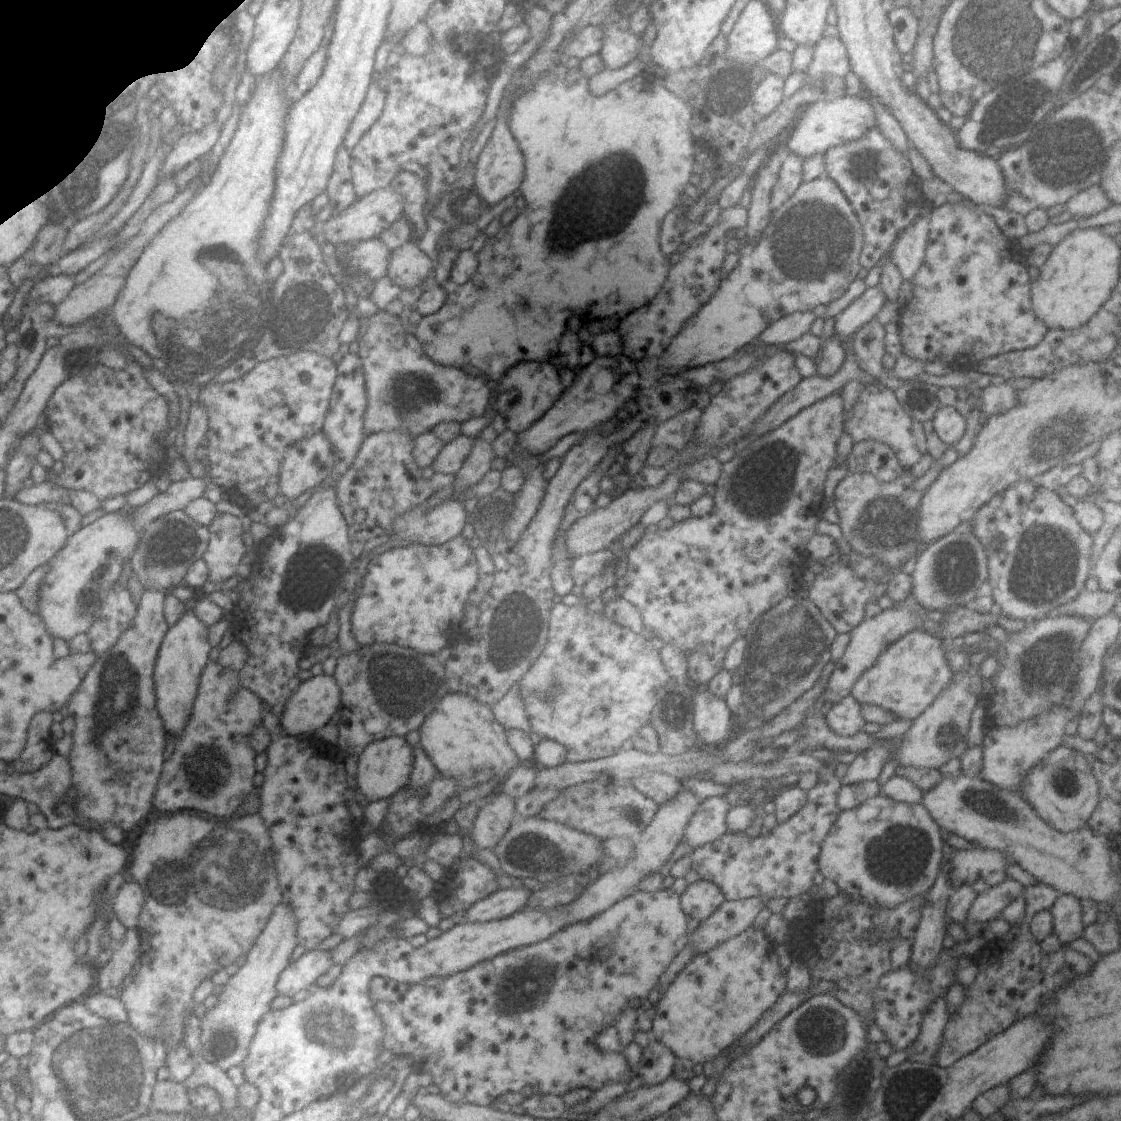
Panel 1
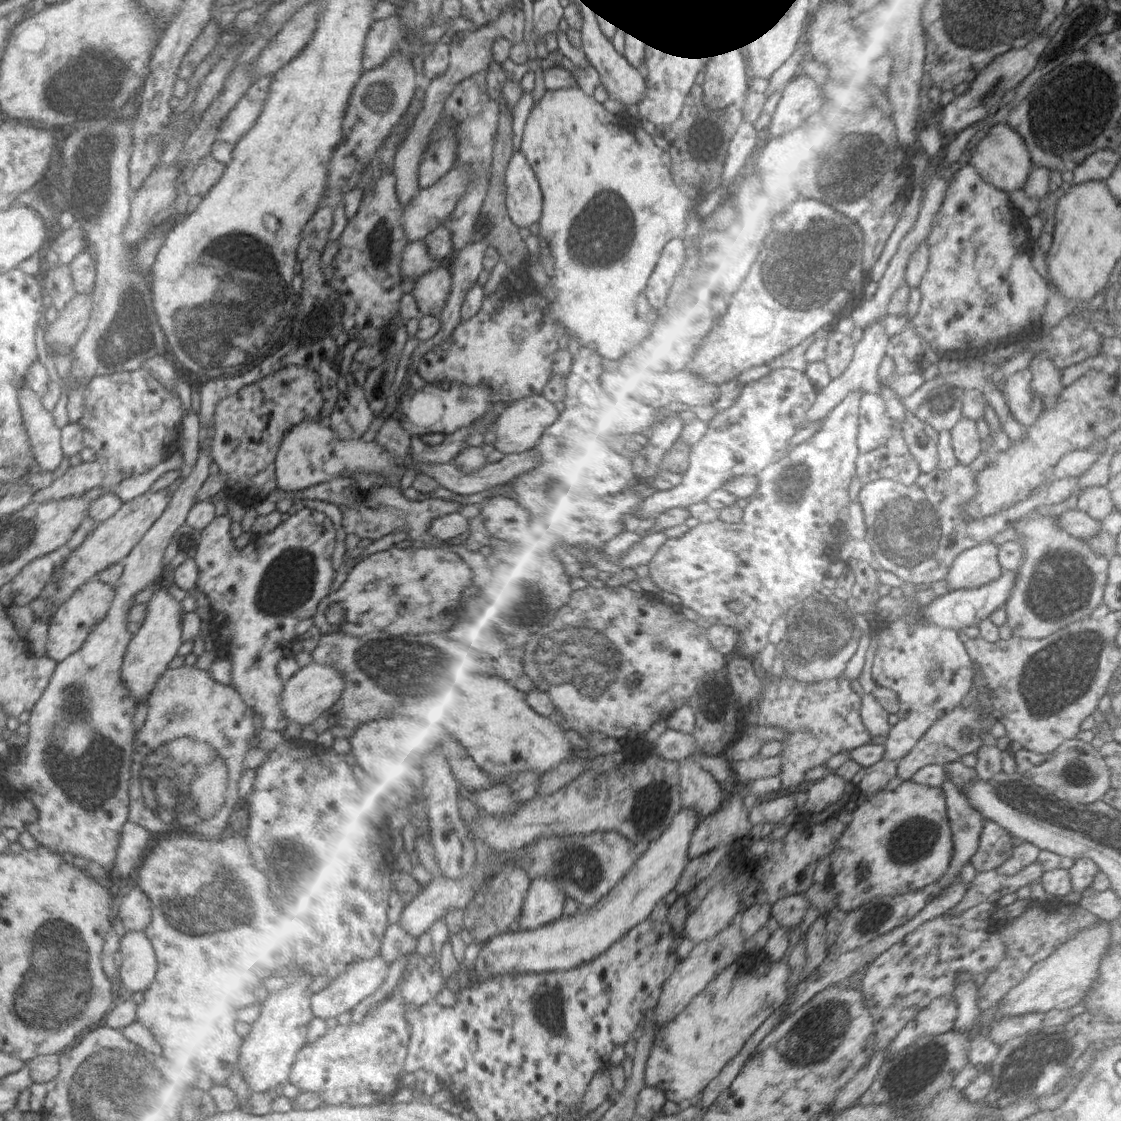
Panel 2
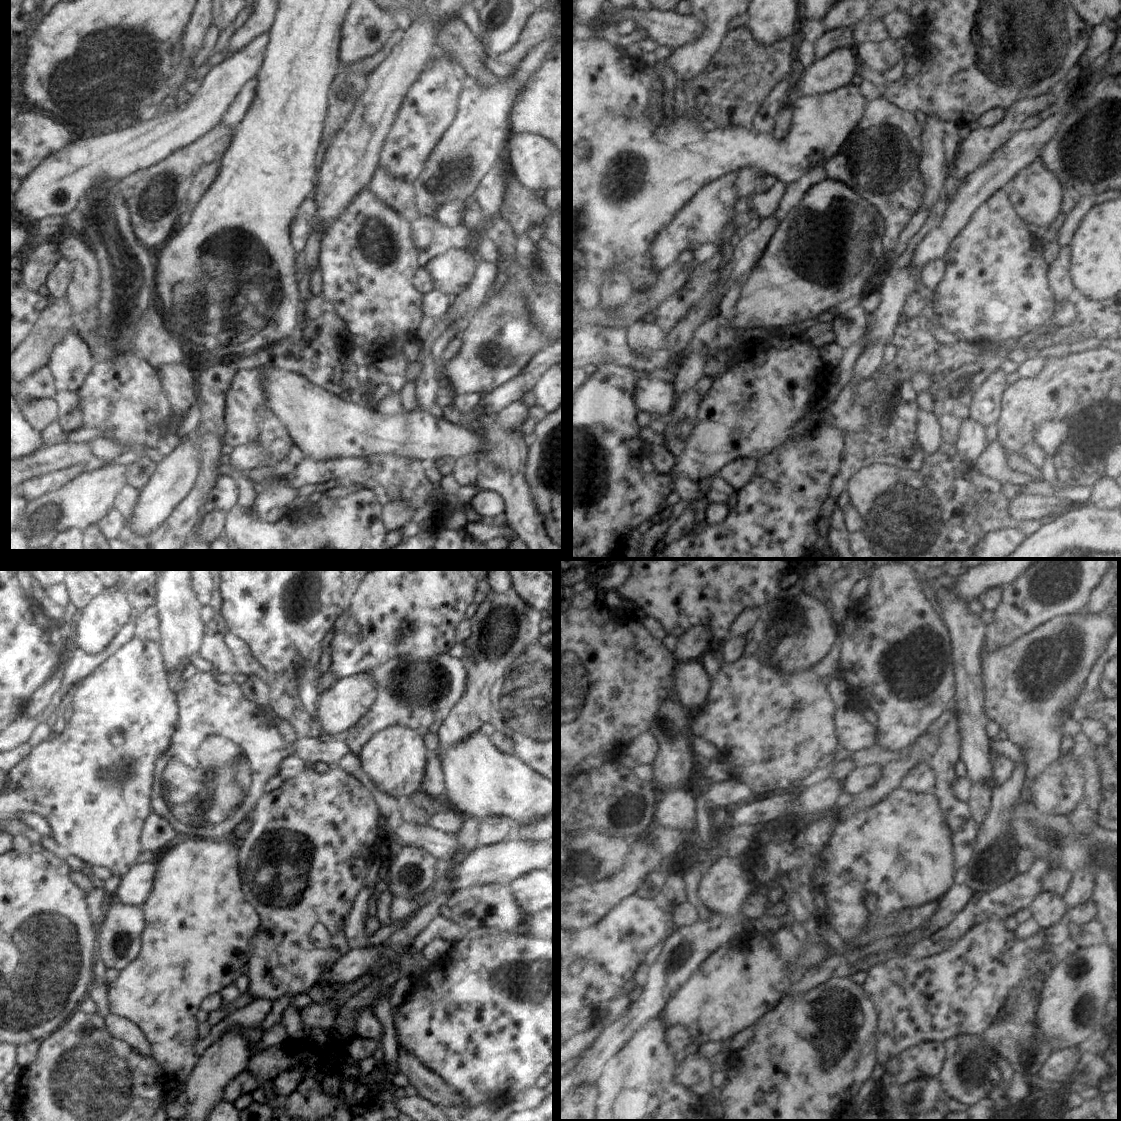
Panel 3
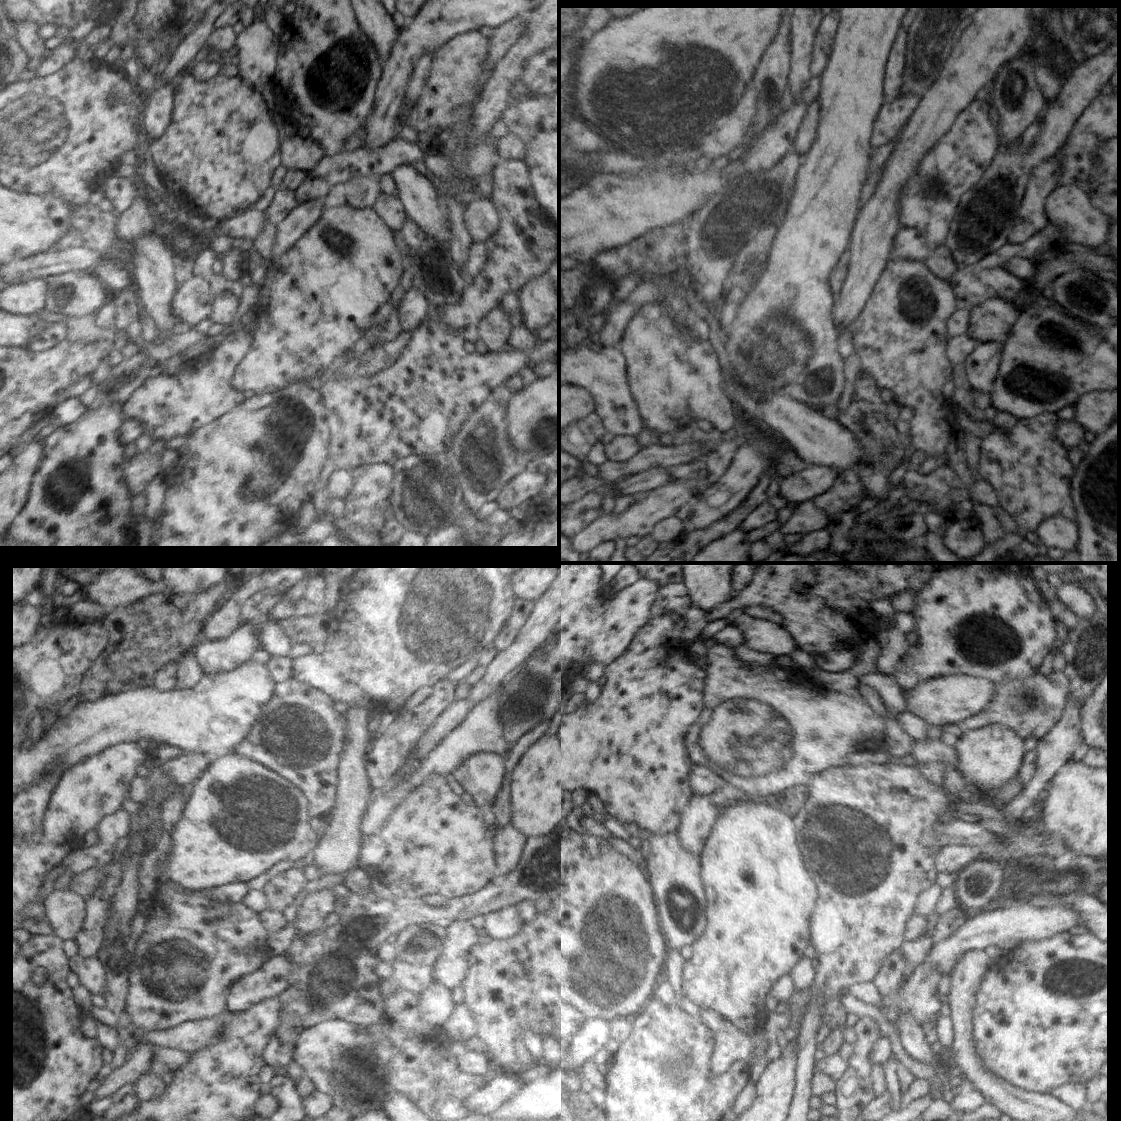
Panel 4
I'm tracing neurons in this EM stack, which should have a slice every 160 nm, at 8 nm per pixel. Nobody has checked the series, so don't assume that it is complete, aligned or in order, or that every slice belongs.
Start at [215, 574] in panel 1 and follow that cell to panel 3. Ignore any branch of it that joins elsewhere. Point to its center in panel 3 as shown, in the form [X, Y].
[281, 598]

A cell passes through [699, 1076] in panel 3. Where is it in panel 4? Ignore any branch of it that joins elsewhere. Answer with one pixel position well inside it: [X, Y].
[141, 469]

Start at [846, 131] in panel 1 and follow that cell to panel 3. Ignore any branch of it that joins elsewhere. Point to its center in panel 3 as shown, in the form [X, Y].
[642, 171]

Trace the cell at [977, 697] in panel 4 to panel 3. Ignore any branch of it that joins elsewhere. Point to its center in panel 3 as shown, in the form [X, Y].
[338, 709]

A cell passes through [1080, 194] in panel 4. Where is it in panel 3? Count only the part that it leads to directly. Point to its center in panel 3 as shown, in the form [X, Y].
[538, 164]

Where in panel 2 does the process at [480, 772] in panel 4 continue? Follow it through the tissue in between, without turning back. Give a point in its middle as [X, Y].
[1001, 155]

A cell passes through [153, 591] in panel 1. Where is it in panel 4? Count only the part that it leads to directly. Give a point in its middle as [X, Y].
[625, 744]

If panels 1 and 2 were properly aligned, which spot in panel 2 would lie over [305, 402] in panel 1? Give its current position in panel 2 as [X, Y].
[304, 412]

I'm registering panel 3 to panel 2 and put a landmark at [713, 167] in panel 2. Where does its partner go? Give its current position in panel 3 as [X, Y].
[751, 113]

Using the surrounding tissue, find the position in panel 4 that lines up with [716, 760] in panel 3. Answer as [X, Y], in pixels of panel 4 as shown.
[179, 192]

